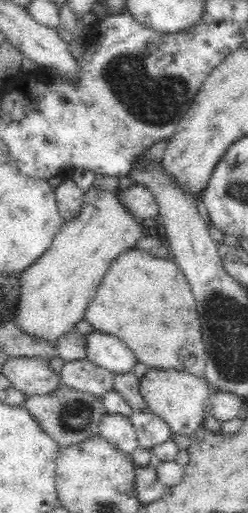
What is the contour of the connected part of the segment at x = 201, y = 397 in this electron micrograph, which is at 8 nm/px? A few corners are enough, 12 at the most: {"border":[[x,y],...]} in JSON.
{"border":[[150,368],[148,410],[186,437],[203,427],[213,391],[204,377]]}

